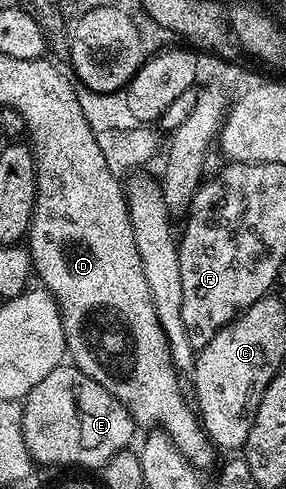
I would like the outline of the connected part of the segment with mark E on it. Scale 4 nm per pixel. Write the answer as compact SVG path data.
M62 364L38 380L34 388L22 400L22 436L26 440L26 448L30 452L33 463L44 466L89 466L99 471L119 452L133 445L132 437L138 433L138 427L132 414L118 399L98 380L86 376L80 369L71 364Z

